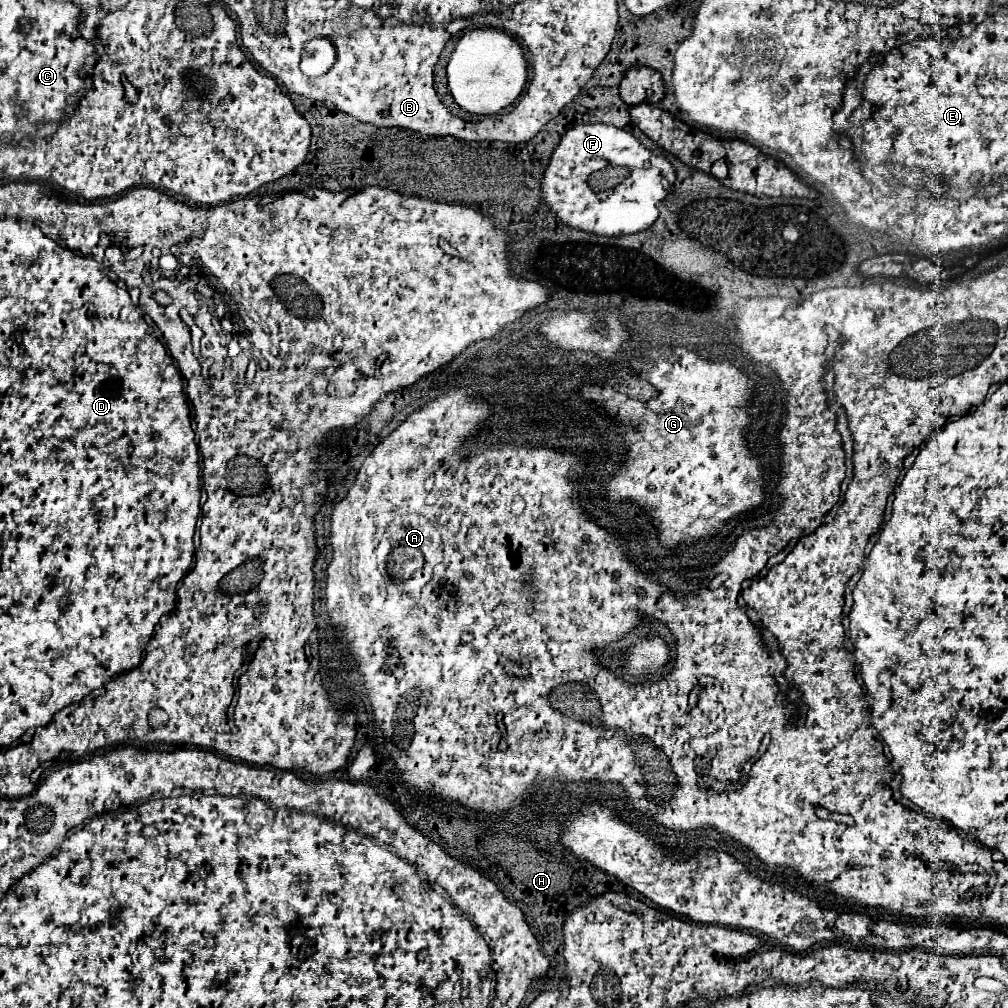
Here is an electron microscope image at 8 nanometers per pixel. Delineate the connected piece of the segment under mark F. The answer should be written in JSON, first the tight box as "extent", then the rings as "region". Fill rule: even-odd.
{"extent":[540,124,672,236],"region":[[[580,124],[570,128],[554,148],[540,182],[540,194],[542,204],[546,204],[562,224],[600,236],[622,236],[652,226],[658,218],[656,204],[664,200],[672,182],[672,164],[664,156],[644,148],[632,134],[608,124]],[[598,168],[604,169],[594,172]],[[590,187],[596,192],[606,192],[596,194]]]}

